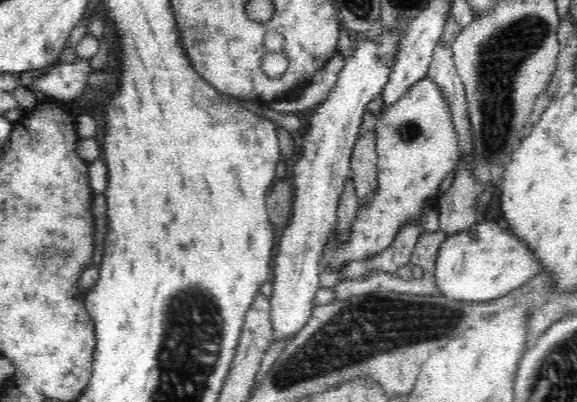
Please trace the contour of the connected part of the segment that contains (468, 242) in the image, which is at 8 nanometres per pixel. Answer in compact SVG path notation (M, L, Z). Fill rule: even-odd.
M483 219L461 232L448 234L439 245L434 265L436 295L459 302L487 302L508 295L535 275L542 274L542 263L522 239L516 238L508 228L502 229L496 221Z

